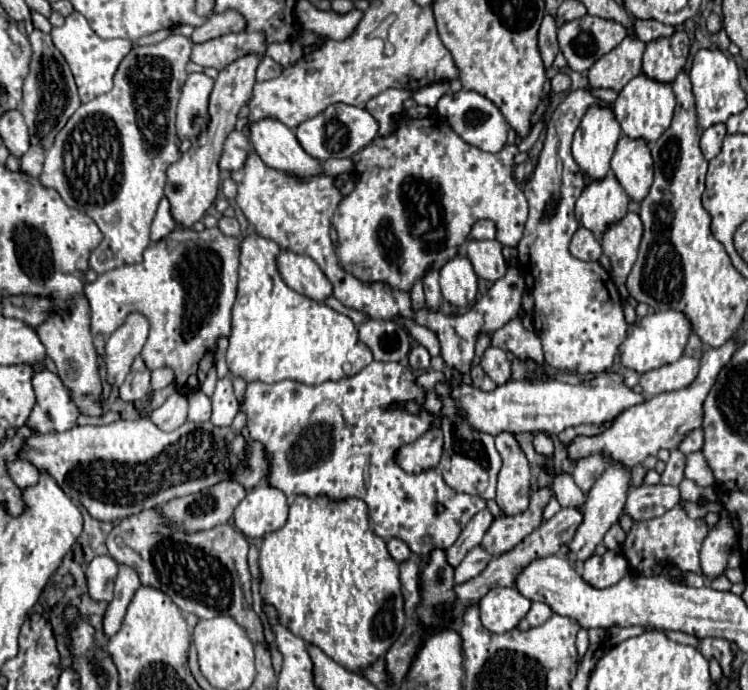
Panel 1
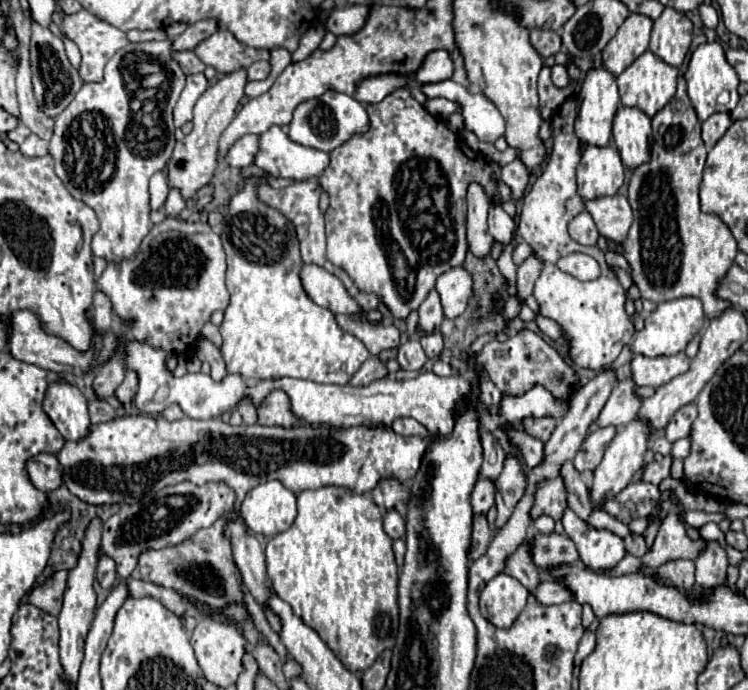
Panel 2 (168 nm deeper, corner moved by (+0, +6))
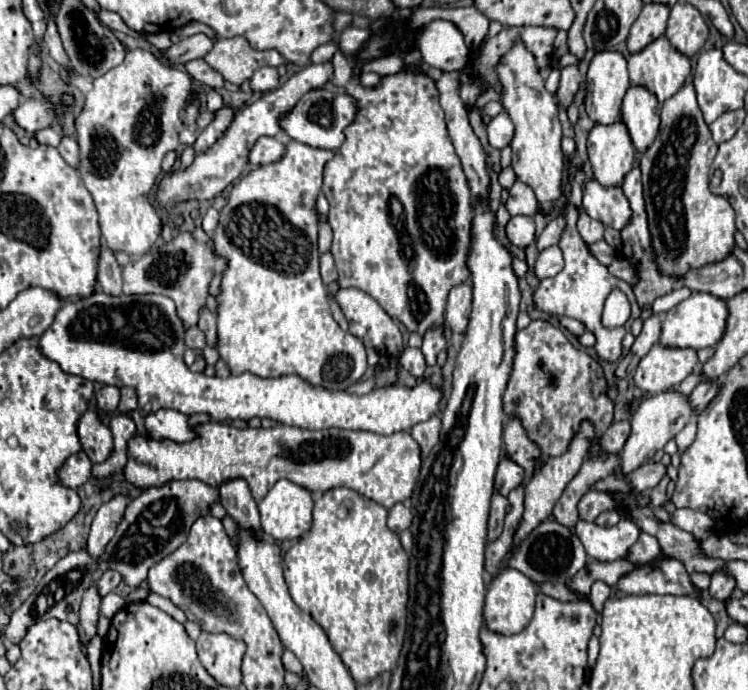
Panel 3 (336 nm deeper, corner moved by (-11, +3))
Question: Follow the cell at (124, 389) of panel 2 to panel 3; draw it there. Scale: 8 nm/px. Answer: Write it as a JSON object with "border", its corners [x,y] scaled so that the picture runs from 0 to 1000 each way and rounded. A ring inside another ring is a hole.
{"border":[[[162,562],[159,568],[162,568],[159,597],[162,597],[162,600],[170,600],[170,597],[180,594],[180,591],[183,591],[183,571],[180,571],[180,565],[175,565],[175,562]]]}

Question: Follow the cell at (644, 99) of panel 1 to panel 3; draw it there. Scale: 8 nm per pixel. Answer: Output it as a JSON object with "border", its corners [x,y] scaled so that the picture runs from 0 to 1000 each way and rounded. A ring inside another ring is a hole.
{"border":[[[889,52],[865,64],[857,75],[841,81],[844,122],[862,125],[881,148],[902,136],[924,104],[924,90],[916,78],[902,72]]]}

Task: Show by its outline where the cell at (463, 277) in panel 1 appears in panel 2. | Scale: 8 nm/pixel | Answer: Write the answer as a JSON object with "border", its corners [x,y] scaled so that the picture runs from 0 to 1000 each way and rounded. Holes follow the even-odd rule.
{"border":[[[604,387],[583,407],[583,422],[591,433],[594,457],[607,462],[620,454],[626,433],[631,430],[631,399],[620,387]]]}

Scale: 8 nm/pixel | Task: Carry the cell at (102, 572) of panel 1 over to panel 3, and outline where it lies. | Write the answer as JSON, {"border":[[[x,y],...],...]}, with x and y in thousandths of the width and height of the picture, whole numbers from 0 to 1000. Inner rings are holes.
{"border":[[[143,826],[135,838],[132,838],[132,843],[130,843],[130,858],[132,858],[132,864],[140,864],[140,861],[146,861],[148,855],[154,855],[154,849],[162,843],[162,832],[159,829],[154,829],[154,826]]]}

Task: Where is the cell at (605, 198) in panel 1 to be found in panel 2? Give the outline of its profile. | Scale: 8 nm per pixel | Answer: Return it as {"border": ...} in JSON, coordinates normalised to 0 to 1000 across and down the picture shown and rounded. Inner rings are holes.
{"border":[[[783,213],[773,239],[773,283],[778,291],[791,291],[807,283],[824,283],[834,265],[834,239],[821,213]]]}

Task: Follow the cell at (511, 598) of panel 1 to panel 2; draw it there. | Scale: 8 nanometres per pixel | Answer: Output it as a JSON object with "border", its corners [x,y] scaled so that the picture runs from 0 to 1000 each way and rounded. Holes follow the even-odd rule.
{"border":[[[668,830],[642,859],[642,888],[660,909],[676,912],[701,883],[706,862],[706,854],[693,839]]]}

